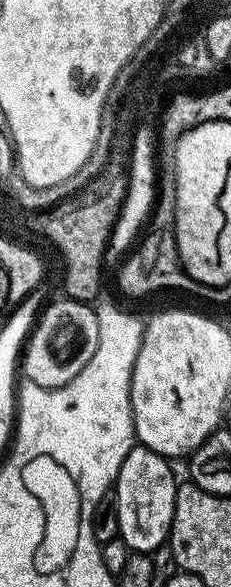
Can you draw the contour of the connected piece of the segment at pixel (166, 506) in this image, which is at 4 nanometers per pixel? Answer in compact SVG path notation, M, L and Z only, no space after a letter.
M137 446L126 454L116 475L114 499L117 510L119 539L136 554L151 554L169 539L174 518L174 502L178 479L167 459L154 450Z

